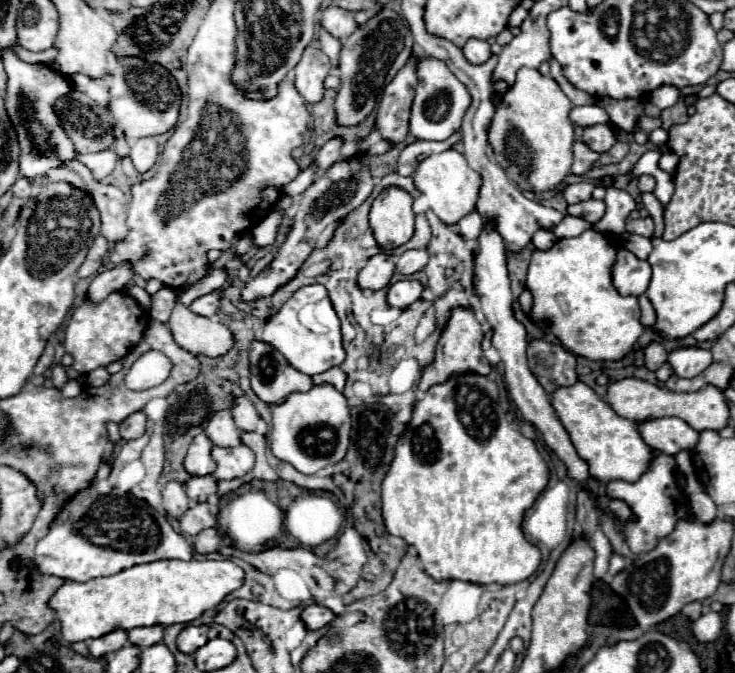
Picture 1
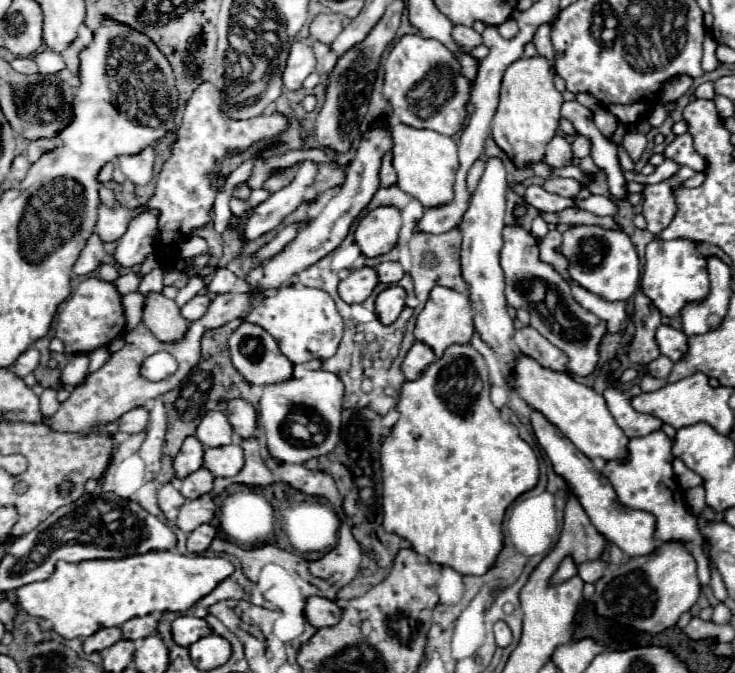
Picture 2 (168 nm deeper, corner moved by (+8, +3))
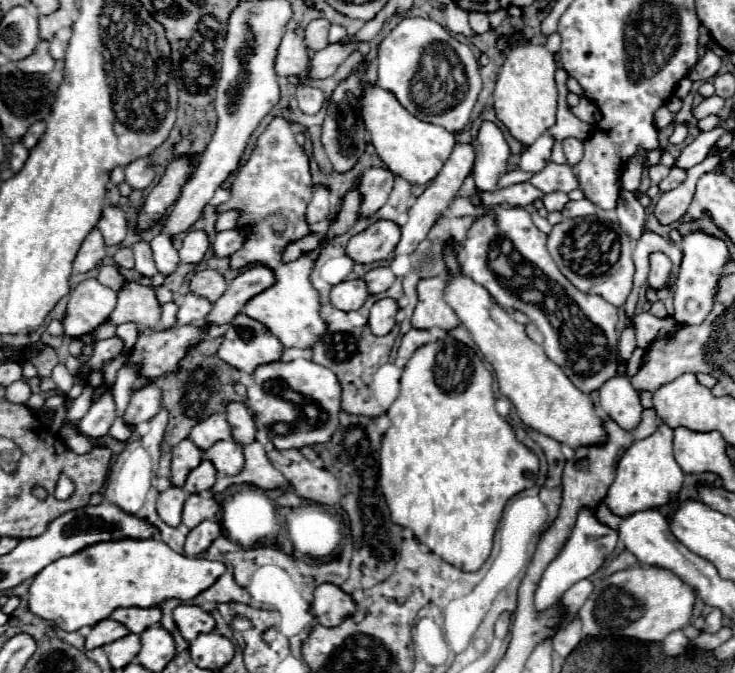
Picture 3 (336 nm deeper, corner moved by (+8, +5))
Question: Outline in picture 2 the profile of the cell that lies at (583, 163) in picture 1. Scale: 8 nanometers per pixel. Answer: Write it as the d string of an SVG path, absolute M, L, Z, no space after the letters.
M555 135L551 139L551 143L547 145L547 153L545 153L545 163L553 165L553 167L567 167L573 161L573 151L571 151L571 143L561 137Z

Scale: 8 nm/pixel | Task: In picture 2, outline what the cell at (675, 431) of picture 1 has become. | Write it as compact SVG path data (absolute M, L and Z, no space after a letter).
M613 387L605 389L603 397L607 401L607 407L609 407L613 419L625 431L627 437L643 437L643 435L649 435L663 427L661 419L657 419L653 415L637 413L629 403L629 395L621 393L619 389L613 389Z

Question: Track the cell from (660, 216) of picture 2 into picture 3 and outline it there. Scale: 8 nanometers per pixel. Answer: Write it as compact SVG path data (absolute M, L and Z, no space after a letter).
M717 153L709 155L703 163L687 169L687 179L677 189L671 189L671 191L667 191L667 193L661 195L661 199L659 199L657 207L655 207L655 215L657 215L657 219L663 225L675 223L687 211L687 207L689 207L689 203L693 199L693 191L695 191L695 185L699 181L699 177L703 173L713 171L715 165L717 165L717 161L719 161Z

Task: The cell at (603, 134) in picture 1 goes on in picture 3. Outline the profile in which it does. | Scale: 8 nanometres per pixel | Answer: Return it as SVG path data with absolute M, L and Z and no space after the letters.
M563 139L563 151L569 165L577 165L583 155L583 143L579 139Z

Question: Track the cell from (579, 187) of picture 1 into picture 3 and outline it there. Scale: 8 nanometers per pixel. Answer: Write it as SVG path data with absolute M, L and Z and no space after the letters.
M547 163L545 169L535 173L529 179L531 185L541 189L543 193L553 193L553 191L563 191L569 193L573 189L579 189L577 177L569 165L557 165L557 163Z

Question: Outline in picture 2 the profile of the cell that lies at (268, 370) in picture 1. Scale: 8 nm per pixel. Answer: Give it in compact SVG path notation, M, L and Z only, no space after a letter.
M243 323L239 329L235 329L229 339L229 349L231 349L231 361L235 369L251 385L275 385L275 383L287 381L293 375L293 363L281 353L277 341L259 325Z

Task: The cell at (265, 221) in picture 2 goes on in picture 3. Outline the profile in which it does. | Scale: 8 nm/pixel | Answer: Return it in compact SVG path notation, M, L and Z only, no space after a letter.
M235 229L217 233L217 237L211 245L215 257L231 257L241 247L241 243L245 241L245 235L247 235L247 231L235 231Z

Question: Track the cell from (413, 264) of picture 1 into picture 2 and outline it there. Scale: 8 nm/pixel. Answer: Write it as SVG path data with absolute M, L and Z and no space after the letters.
M387 261L387 263L377 265L377 275L379 275L379 281L383 281L387 285L393 285L405 275L405 271L403 271L399 261Z

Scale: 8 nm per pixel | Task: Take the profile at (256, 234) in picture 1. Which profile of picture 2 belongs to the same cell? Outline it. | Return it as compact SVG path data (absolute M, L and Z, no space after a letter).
M199 273L189 275L189 281L187 281L187 285L185 285L183 289L179 289L179 293L177 293L177 297L175 297L175 303L177 303L179 307L183 307L187 301L191 301L191 299L193 299L197 293L201 293L205 287L207 287L207 285L205 285L205 279L203 279Z

